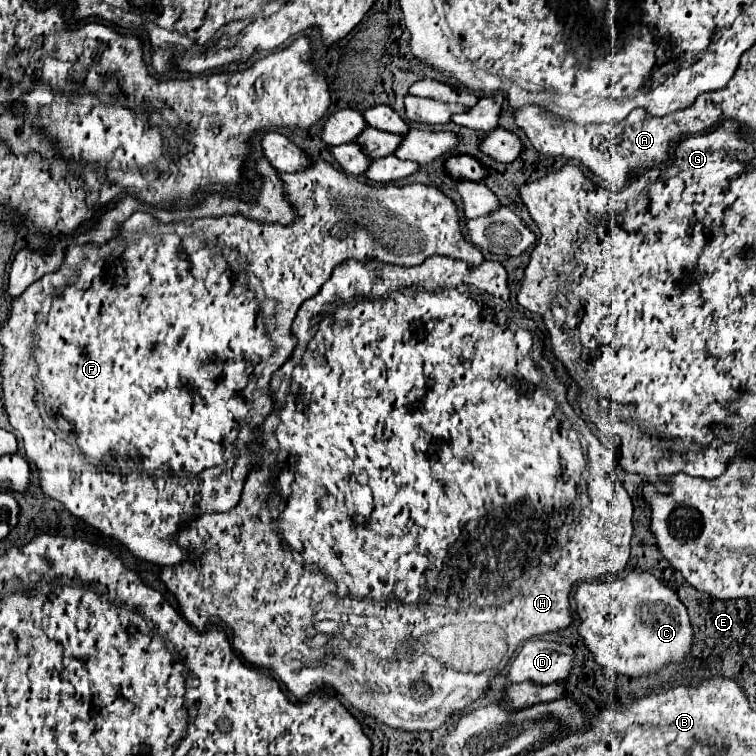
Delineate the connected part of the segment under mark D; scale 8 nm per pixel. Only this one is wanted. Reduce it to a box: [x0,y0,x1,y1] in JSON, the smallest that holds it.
[506,641,574,685]

